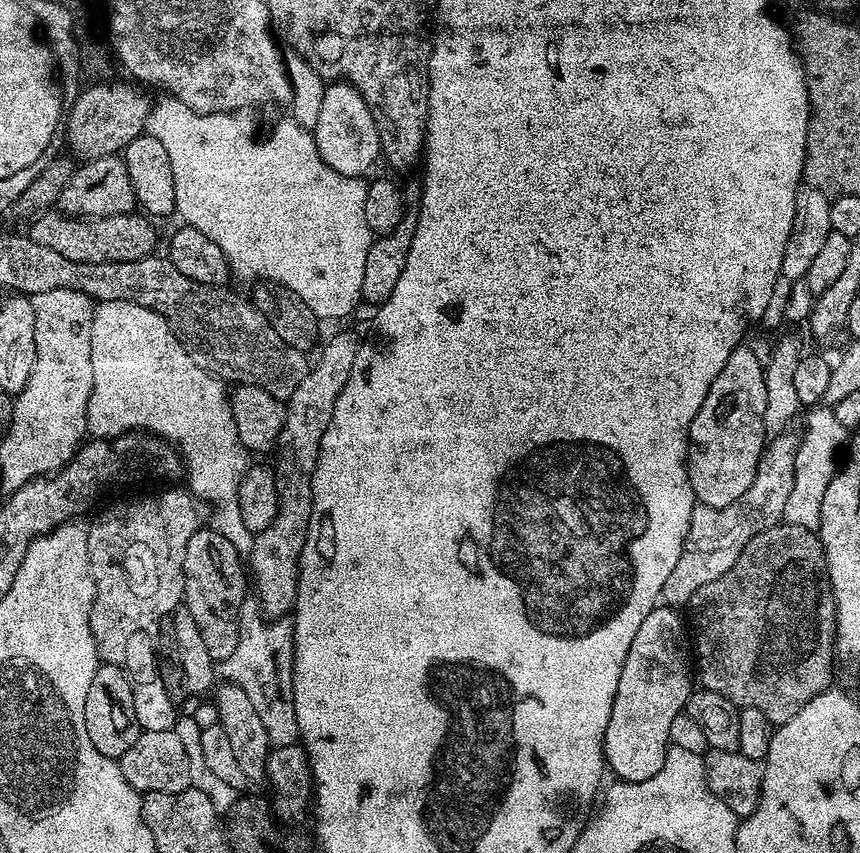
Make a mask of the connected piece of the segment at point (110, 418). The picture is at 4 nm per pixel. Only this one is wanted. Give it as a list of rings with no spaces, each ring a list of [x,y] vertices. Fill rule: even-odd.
[[[105,300],[96,304],[90,330],[90,362],[94,366],[94,386],[86,410],[88,432],[96,438],[115,438],[141,432],[167,440],[182,457],[186,480],[188,476],[189,482],[192,483],[191,495],[195,496],[197,501],[204,503],[205,500],[208,504],[216,504],[216,513],[212,516],[213,521],[211,520],[216,531],[230,538],[230,546],[234,546],[240,553],[251,552],[254,533],[246,530],[246,522],[242,522],[242,510],[236,501],[240,481],[244,479],[244,474],[250,467],[250,453],[238,438],[238,426],[234,426],[229,393],[212,396],[212,381],[215,376],[204,380],[208,372],[201,368],[192,368],[192,362],[188,364],[191,358],[180,360],[180,384],[140,384],[136,376],[128,380],[124,372],[140,372],[140,360],[132,360],[132,364],[124,360],[124,356],[128,356],[128,352],[124,352],[124,308],[128,308],[128,302],[125,300]]]

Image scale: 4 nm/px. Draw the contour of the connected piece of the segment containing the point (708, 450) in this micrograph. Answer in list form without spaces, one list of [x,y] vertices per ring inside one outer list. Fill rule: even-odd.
[[[747,346],[736,348],[734,354],[730,354],[726,366],[722,366],[722,374],[714,378],[706,394],[706,402],[702,402],[702,410],[694,414],[694,422],[690,422],[688,431],[688,481],[696,504],[705,504],[711,508],[730,506],[730,502],[738,502],[738,498],[750,490],[758,462],[764,456],[764,423],[769,419],[766,414],[765,367],[765,361],[756,357],[754,349]]]

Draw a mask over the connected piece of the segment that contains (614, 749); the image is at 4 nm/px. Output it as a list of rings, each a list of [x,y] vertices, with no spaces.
[[[672,606],[652,608],[642,626],[638,626],[626,662],[622,662],[604,739],[604,762],[617,781],[646,782],[646,778],[654,778],[662,770],[670,747],[670,726],[685,711],[688,696],[694,690],[690,656],[684,653],[686,620],[676,612],[679,611]]]

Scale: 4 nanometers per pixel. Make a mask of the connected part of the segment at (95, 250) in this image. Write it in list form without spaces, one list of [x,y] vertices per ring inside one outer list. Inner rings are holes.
[[[49,210],[31,221],[30,235],[38,246],[55,250],[62,254],[62,258],[70,258],[70,262],[134,262],[157,251],[156,228],[152,225],[155,223],[147,215],[136,215],[135,211],[131,211],[117,216],[81,218],[59,210]]]

